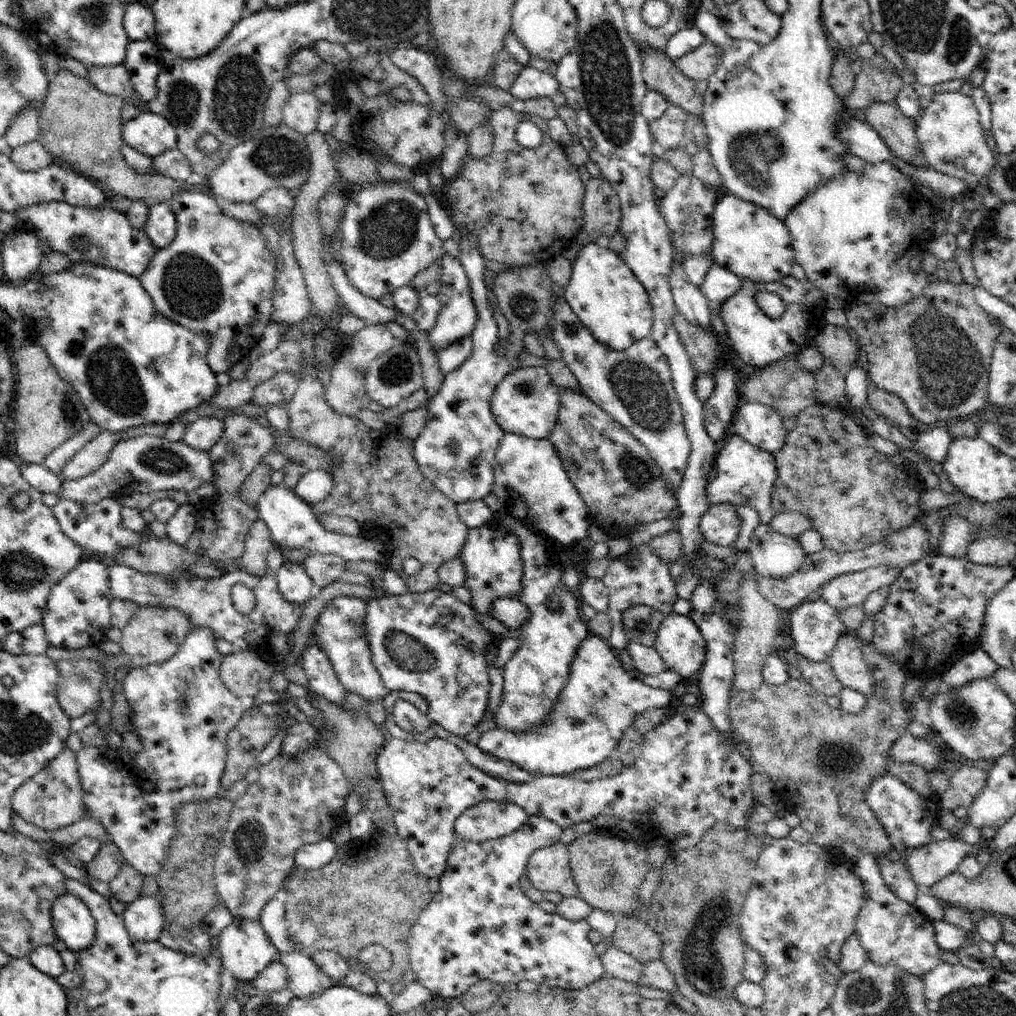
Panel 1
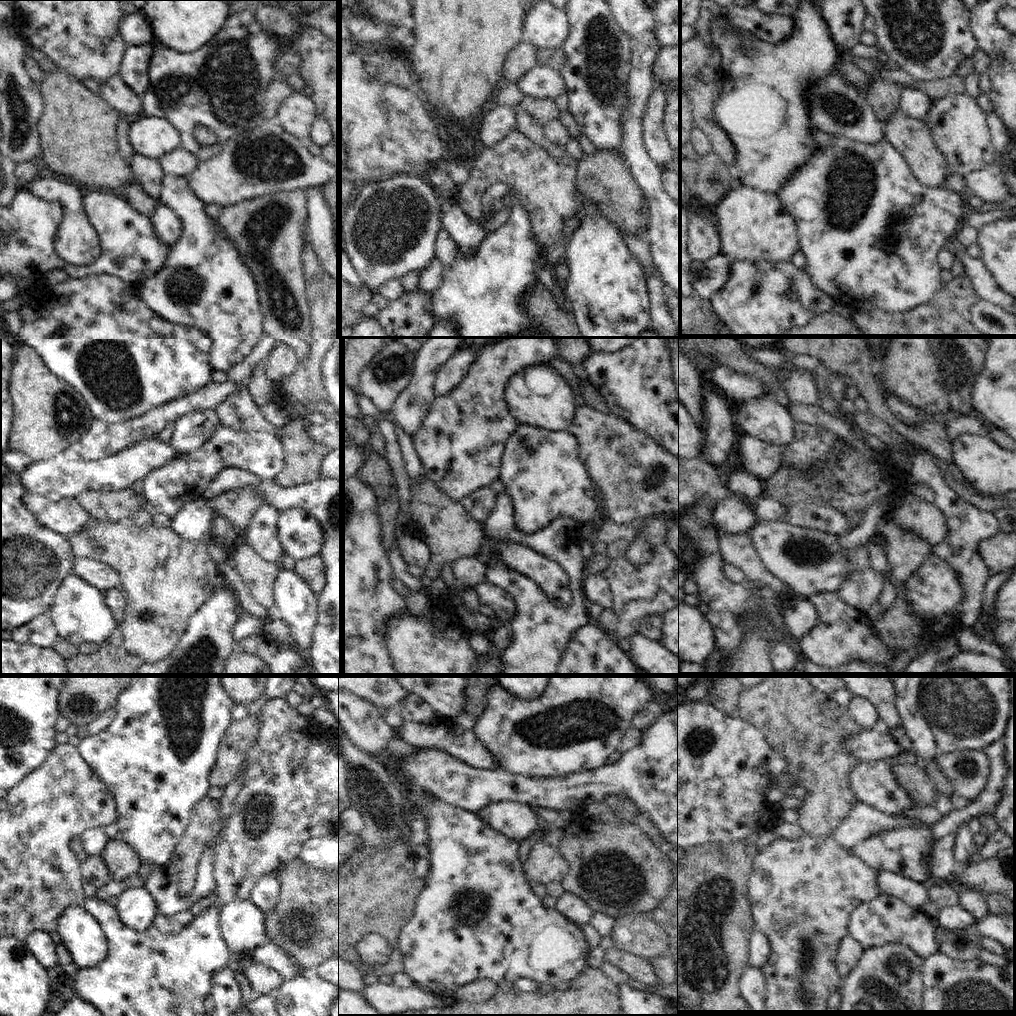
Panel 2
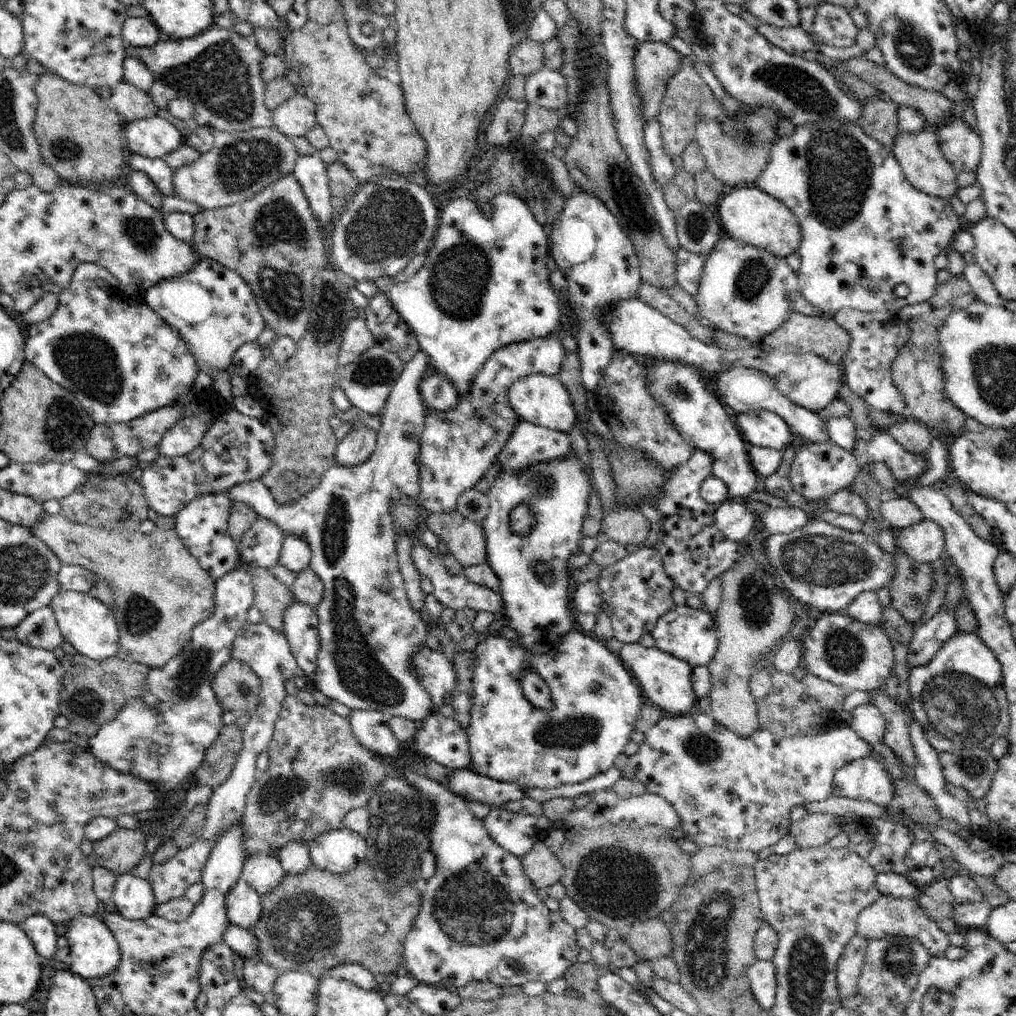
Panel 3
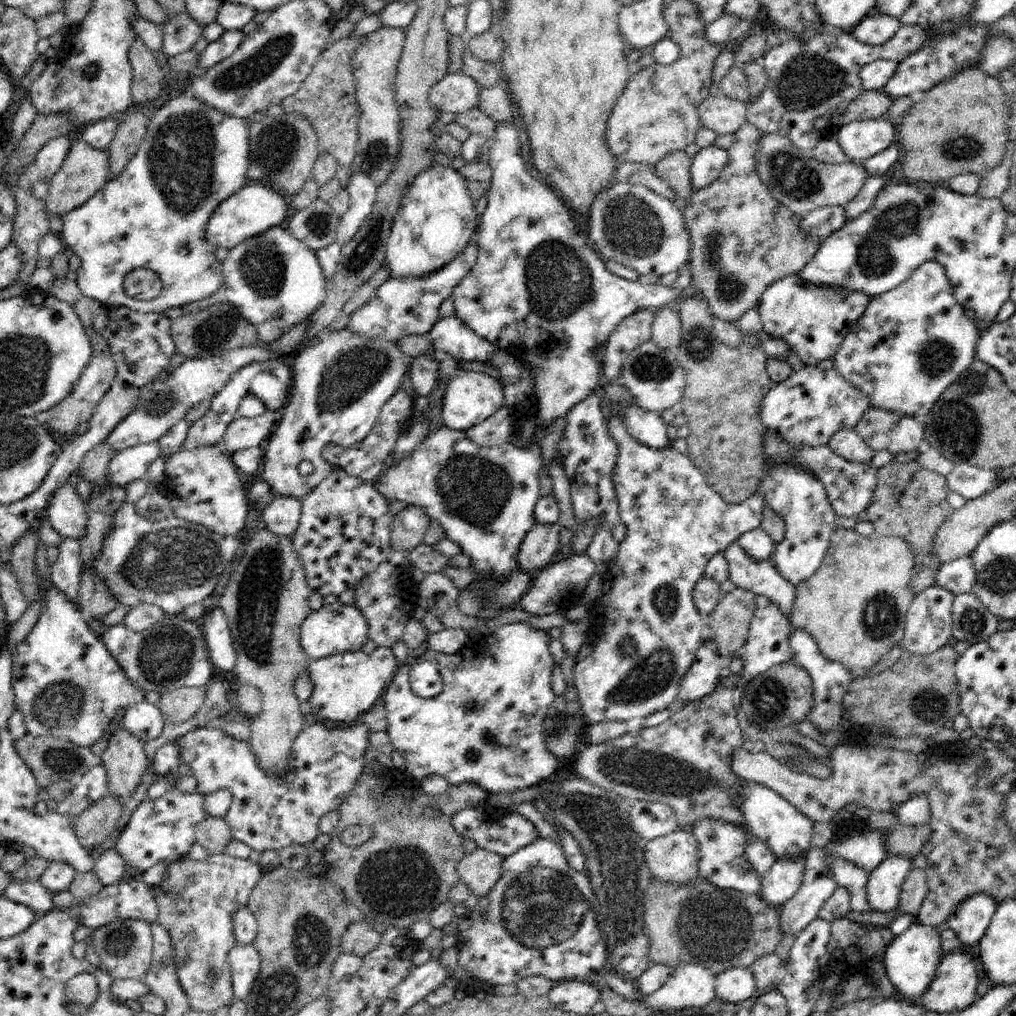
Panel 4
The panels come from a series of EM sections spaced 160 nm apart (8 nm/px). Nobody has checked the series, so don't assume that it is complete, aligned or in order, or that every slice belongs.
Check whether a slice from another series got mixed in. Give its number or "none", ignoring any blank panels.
none

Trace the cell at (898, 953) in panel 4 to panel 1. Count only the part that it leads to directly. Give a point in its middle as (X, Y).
(73, 921)

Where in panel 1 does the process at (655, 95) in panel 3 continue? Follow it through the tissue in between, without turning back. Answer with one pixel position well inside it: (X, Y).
(699, 66)

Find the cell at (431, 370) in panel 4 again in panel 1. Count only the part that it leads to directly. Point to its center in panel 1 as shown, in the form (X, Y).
(608, 300)

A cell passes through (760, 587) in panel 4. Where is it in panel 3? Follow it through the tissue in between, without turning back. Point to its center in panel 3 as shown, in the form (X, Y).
(162, 737)

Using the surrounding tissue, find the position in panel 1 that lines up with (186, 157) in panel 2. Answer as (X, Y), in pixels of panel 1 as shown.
(189, 157)

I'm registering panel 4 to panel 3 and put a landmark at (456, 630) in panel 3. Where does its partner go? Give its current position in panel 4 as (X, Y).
(559, 630)

